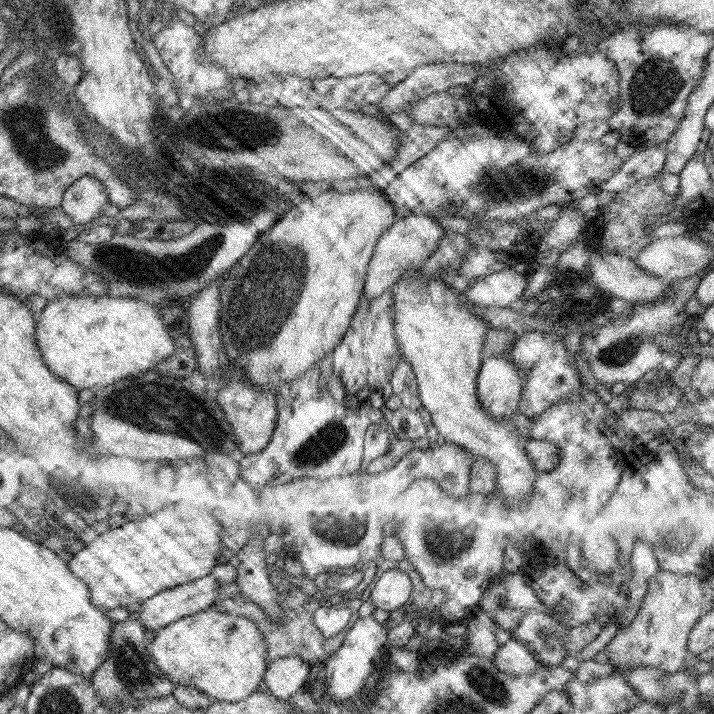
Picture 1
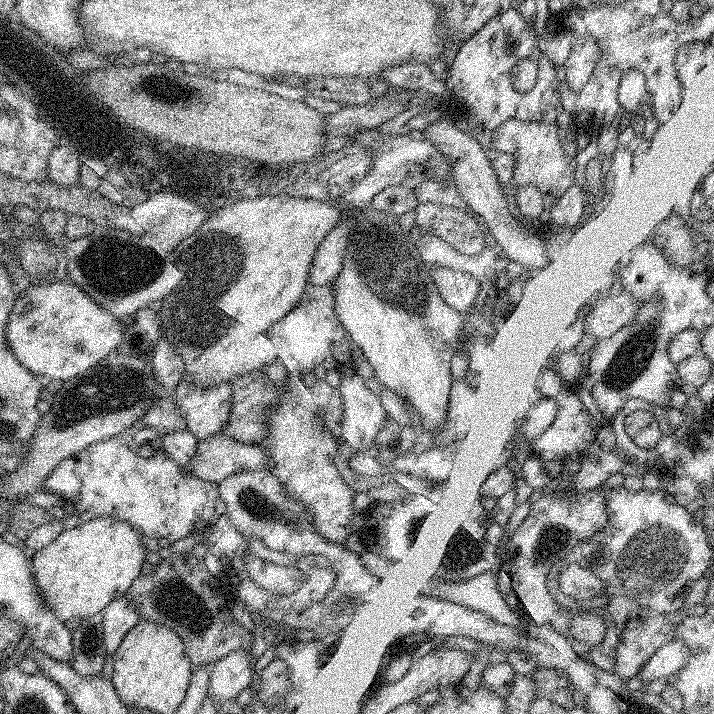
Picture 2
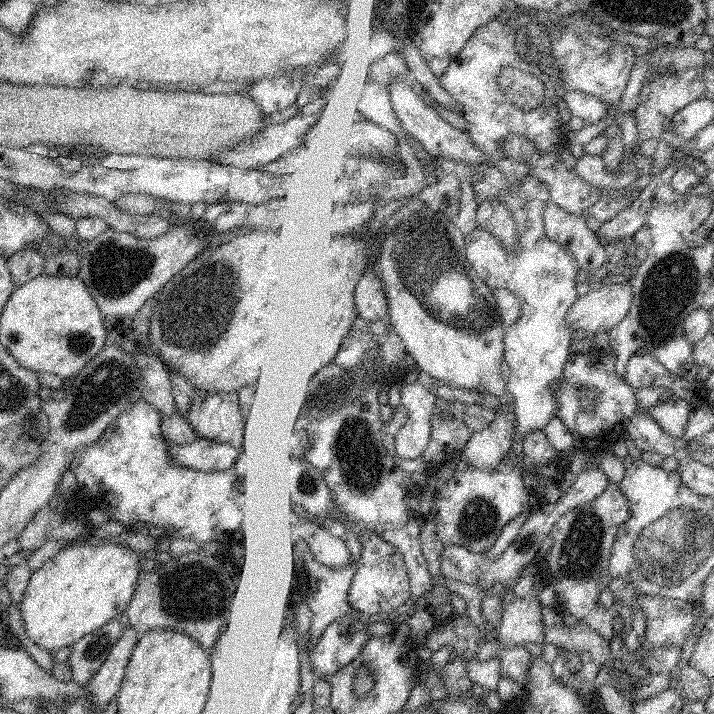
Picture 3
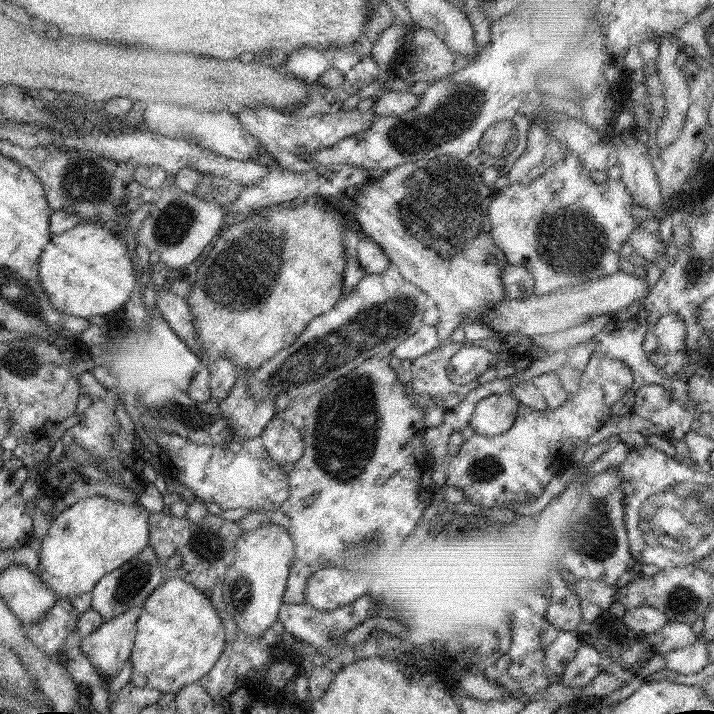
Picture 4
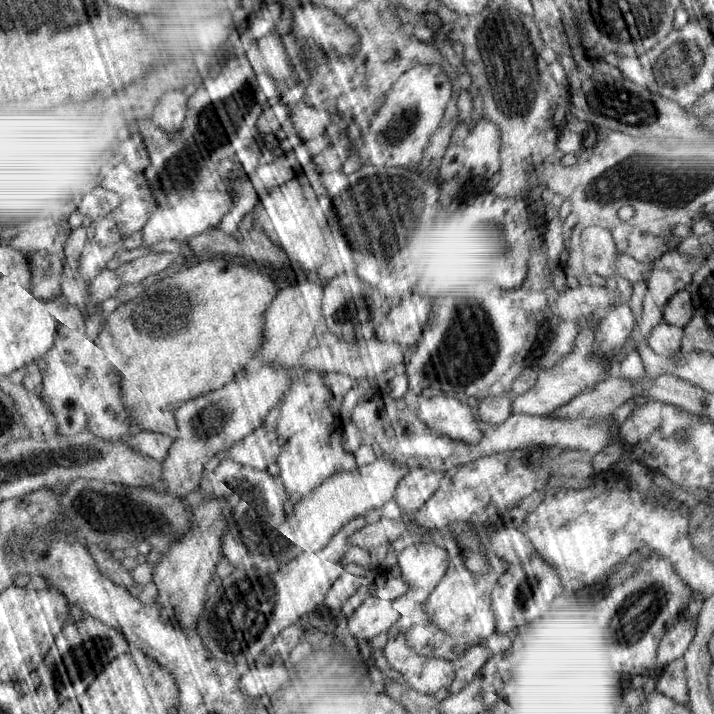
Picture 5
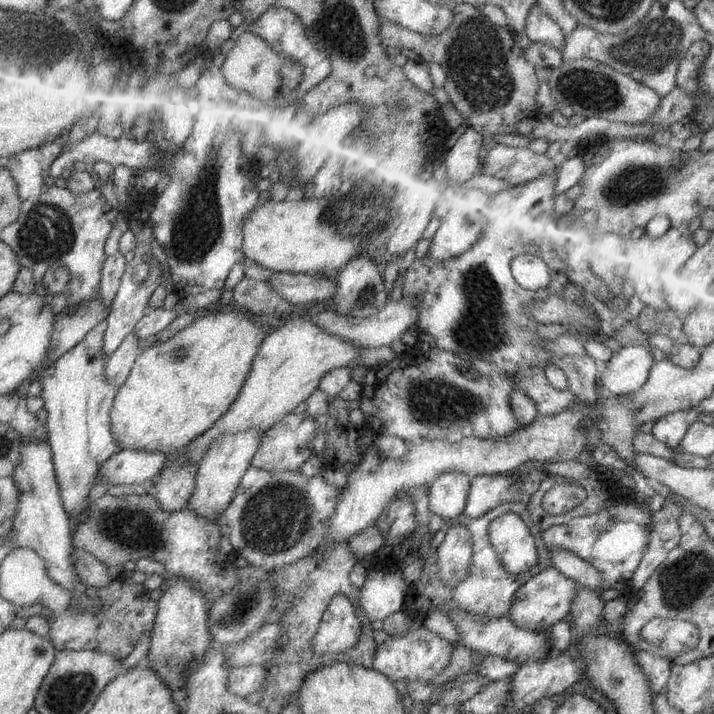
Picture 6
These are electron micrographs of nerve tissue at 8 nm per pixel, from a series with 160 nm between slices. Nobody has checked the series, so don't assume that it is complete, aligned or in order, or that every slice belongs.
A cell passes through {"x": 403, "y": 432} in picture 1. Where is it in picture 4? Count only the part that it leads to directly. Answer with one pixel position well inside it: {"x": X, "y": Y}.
{"x": 425, "y": 341}

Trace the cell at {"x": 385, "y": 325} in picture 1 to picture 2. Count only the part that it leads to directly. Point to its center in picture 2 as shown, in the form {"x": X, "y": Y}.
{"x": 300, "y": 450}

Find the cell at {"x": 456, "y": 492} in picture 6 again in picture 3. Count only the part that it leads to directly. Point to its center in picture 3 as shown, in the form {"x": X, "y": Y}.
{"x": 484, "y": 450}

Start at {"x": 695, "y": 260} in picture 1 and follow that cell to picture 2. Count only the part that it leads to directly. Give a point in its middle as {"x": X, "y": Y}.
{"x": 608, "y": 315}

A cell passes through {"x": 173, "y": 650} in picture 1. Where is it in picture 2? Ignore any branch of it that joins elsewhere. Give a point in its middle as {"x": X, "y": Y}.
{"x": 153, "y": 666}

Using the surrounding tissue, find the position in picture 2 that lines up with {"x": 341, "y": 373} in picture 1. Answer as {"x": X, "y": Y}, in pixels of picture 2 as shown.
{"x": 287, "y": 340}

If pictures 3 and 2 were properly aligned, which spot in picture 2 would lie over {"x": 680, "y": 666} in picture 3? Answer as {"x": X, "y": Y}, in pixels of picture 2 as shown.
{"x": 659, "y": 680}

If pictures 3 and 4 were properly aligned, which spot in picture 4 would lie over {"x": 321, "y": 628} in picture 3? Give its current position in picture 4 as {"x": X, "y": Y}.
{"x": 297, "y": 581}

